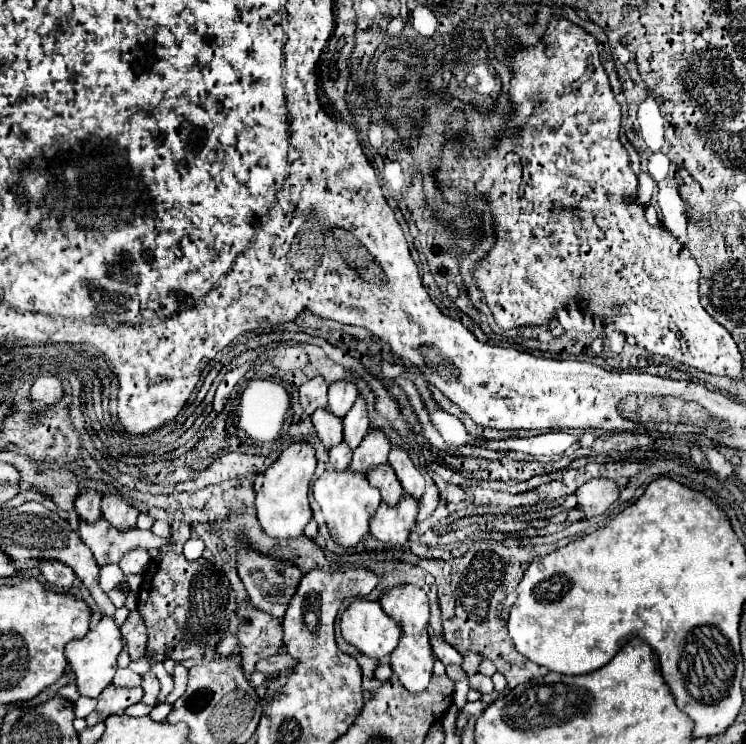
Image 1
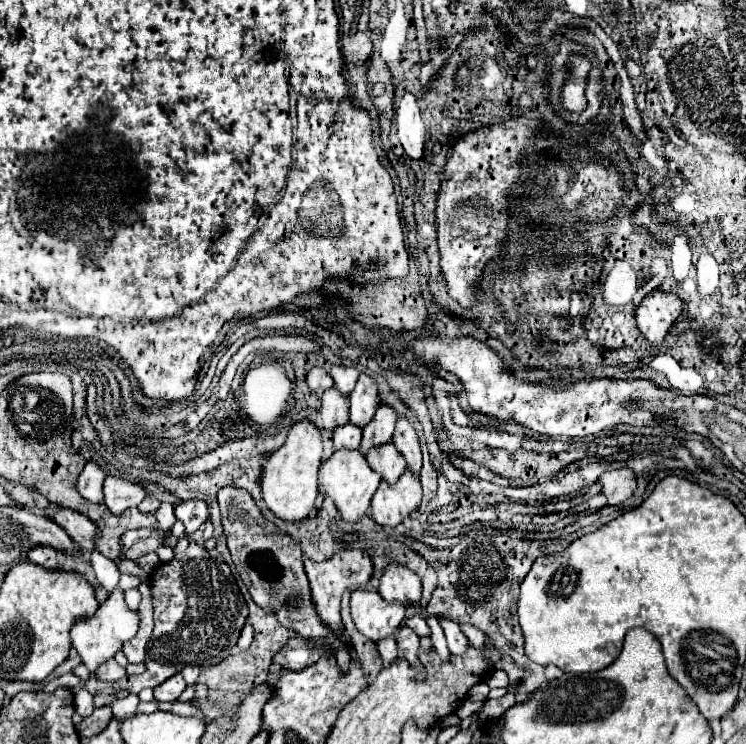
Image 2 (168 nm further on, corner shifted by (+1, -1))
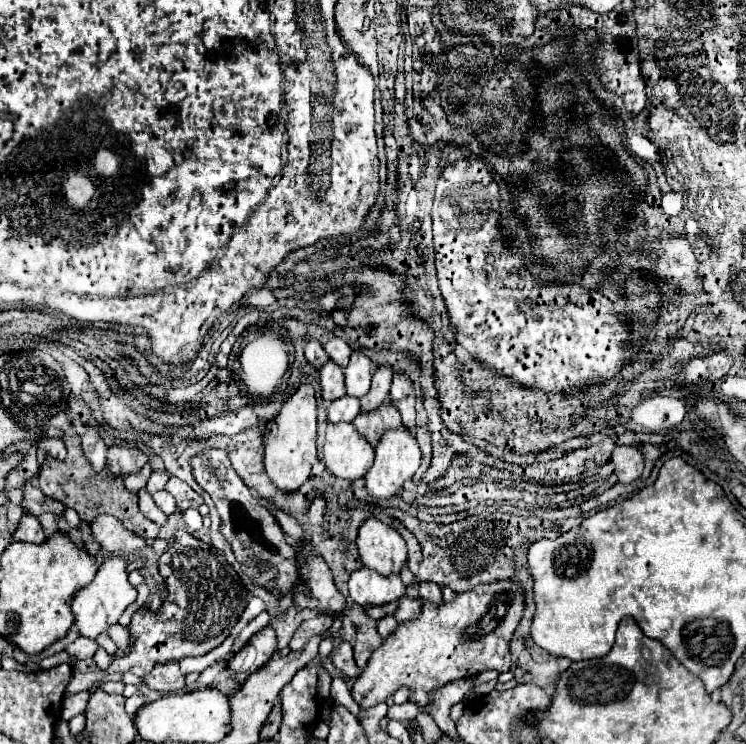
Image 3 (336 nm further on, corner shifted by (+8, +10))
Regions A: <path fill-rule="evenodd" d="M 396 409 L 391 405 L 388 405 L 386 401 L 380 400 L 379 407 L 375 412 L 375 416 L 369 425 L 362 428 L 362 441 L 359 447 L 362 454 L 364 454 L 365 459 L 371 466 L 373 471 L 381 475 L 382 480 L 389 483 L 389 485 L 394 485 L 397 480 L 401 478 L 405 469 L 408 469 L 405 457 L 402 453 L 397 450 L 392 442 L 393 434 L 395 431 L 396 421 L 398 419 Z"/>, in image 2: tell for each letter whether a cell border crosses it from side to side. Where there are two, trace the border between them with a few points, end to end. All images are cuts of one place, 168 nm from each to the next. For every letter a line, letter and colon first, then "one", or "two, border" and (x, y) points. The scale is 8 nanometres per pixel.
A: two, border (391, 440), (389, 439), (380, 445), (372, 446), (364, 454)

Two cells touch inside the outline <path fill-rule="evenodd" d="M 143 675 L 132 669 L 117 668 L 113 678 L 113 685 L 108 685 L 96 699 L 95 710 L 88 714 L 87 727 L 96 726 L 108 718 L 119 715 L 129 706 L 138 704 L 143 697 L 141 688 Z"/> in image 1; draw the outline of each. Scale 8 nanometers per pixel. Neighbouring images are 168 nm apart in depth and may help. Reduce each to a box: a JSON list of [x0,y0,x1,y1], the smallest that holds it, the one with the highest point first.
[[113,667,143,687],[87,686,143,727]]

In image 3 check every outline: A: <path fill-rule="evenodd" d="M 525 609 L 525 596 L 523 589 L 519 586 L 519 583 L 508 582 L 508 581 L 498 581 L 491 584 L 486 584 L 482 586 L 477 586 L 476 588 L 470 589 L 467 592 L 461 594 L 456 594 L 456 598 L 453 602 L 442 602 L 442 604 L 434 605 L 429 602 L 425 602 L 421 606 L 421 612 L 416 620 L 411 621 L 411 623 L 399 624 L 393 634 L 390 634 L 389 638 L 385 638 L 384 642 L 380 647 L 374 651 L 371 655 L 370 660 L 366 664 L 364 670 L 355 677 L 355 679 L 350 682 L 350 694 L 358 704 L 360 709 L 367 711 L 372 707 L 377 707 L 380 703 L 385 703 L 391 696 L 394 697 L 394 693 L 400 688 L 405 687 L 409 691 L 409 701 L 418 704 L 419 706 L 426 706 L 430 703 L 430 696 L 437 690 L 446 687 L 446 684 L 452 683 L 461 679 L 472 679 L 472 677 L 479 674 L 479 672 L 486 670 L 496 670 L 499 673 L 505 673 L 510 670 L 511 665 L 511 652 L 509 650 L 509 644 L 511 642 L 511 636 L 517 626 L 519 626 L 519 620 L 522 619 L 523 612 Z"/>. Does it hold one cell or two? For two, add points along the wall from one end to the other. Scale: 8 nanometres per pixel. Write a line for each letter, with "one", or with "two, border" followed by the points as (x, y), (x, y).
A: one

